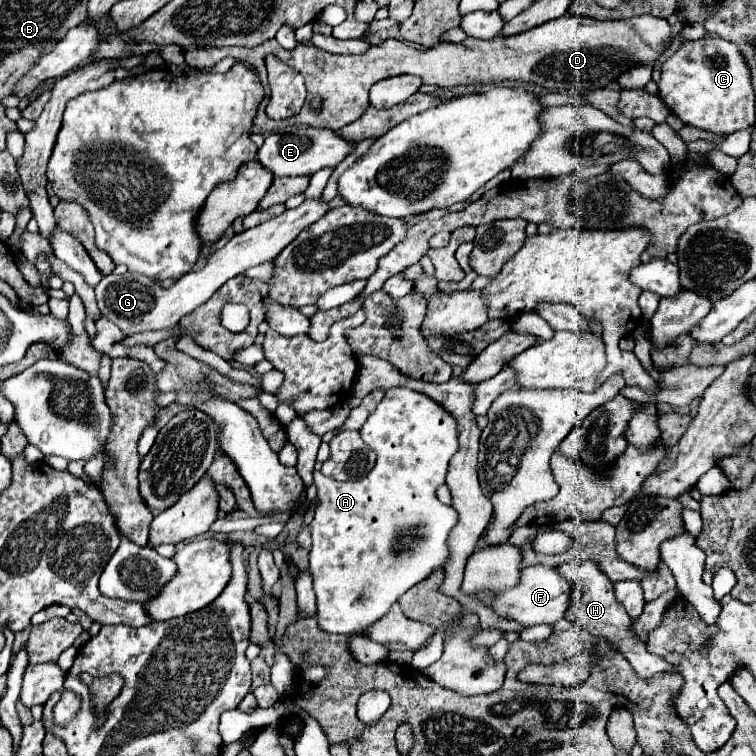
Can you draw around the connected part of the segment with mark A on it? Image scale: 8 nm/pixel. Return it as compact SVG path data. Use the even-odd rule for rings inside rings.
M388 389L376 411L362 425L360 435L378 453L374 469L360 481L336 481L314 471L318 505L308 525L314 541L310 571L318 597L318 625L320 629L324 625L322 631L344 635L366 635L368 627L384 617L412 585L430 577L438 567L444 567L444 561L448 561L448 533L458 521L456 509L440 503L436 497L436 489L448 473L448 461L458 449L458 423L452 413L414 389Z

